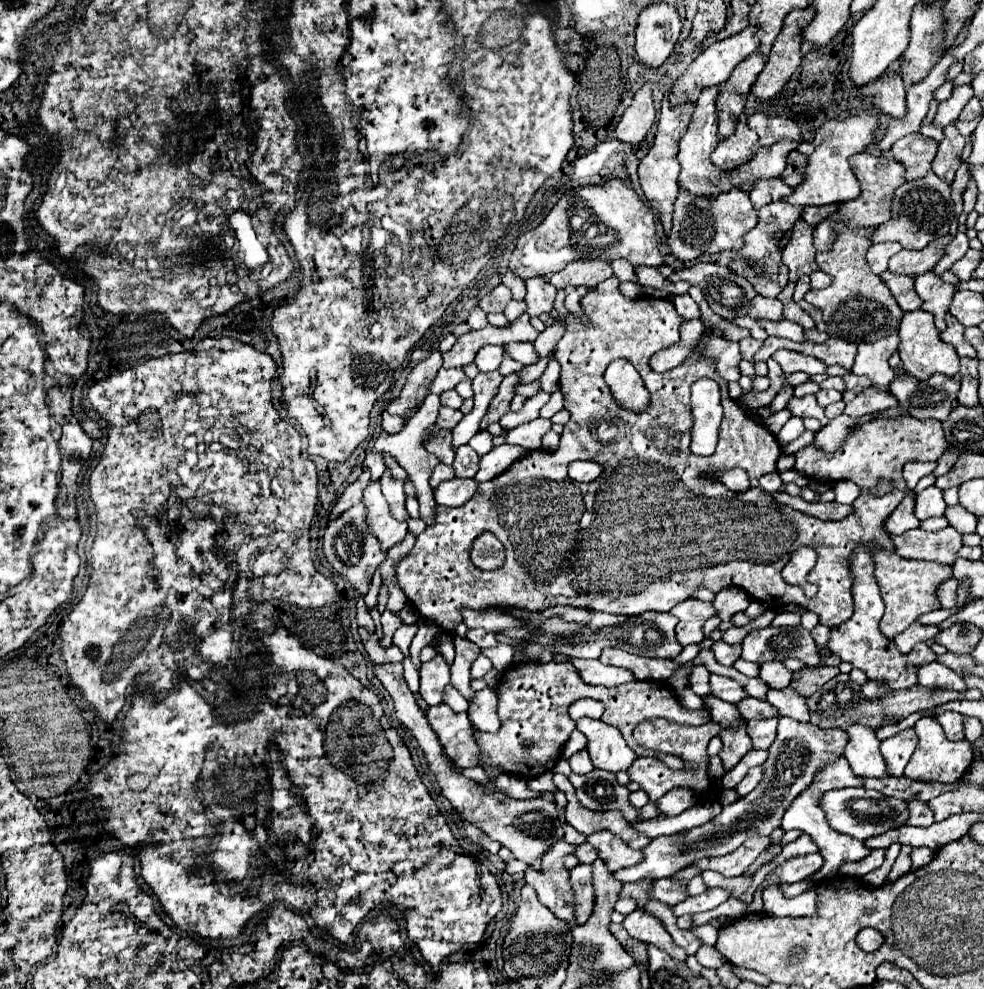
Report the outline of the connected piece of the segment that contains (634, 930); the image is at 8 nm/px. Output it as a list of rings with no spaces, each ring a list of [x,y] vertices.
[[[643,908],[627,914],[623,926],[627,928],[627,932],[629,932],[633,938],[643,940],[643,942],[647,942],[647,944],[653,944],[653,946],[665,950],[665,952],[667,952],[669,956],[673,956],[675,960],[683,962],[683,960],[687,958],[685,950],[679,948],[679,946],[673,942],[673,938],[669,936],[669,932],[667,932],[665,926],[661,924],[661,920],[655,918],[655,916],[651,916],[651,914],[647,914]]]

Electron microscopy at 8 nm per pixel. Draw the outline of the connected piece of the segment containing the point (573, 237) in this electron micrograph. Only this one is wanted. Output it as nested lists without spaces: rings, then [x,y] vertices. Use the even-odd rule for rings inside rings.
[[[611,178],[603,186],[581,186],[565,192],[543,224],[517,240],[509,268],[523,280],[555,274],[575,260],[629,260],[633,266],[661,266],[663,256],[657,248],[655,222],[651,208],[639,200],[623,180]]]

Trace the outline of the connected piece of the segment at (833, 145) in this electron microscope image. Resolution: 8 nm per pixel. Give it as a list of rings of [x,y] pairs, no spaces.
[[[861,114],[861,116],[851,116],[847,120],[827,120],[815,130],[813,138],[813,154],[807,158],[807,166],[803,168],[801,176],[803,182],[783,200],[795,206],[807,206],[807,204],[837,204],[837,202],[847,202],[855,200],[861,192],[859,182],[855,180],[855,174],[849,168],[849,156],[863,152],[869,142],[873,140],[873,134],[877,130],[877,116]]]

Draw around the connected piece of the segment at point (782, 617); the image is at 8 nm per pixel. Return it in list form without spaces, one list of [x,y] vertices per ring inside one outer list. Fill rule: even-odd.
[[[781,612],[775,616],[773,626],[787,626],[787,624],[799,624],[801,622],[801,614],[797,612]]]

